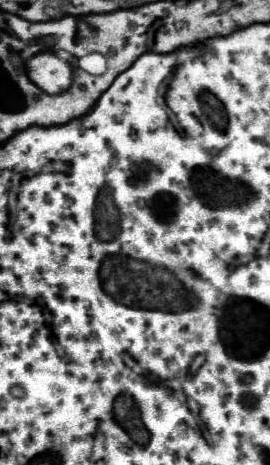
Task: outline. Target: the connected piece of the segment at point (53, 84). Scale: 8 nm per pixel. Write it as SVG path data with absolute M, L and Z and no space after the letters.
M39 53L27 63L31 81L47 95L59 95L71 85L73 69L67 61L57 59L53 53Z

